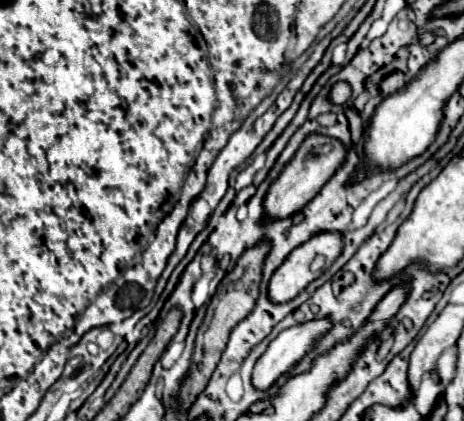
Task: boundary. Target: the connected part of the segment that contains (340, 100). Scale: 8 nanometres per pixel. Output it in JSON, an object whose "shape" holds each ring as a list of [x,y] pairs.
{"shape":[[[336,82],[336,84],[332,86],[332,90],[330,90],[330,104],[342,106],[344,102],[348,102],[350,94],[352,94],[350,84],[346,84],[346,82]]]}

